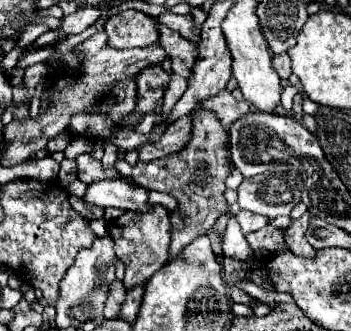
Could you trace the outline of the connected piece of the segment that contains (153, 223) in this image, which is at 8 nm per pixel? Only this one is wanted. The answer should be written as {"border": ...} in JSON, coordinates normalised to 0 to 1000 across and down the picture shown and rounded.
{"border":[[[442,619],[436,631],[413,644],[368,637],[345,650],[339,662],[316,668],[305,686],[311,686],[311,704],[322,710],[328,758],[339,764],[339,782],[356,801],[356,867],[362,873],[413,855],[442,819],[453,819],[481,789],[487,680],[481,680],[481,644],[470,625]]]}

